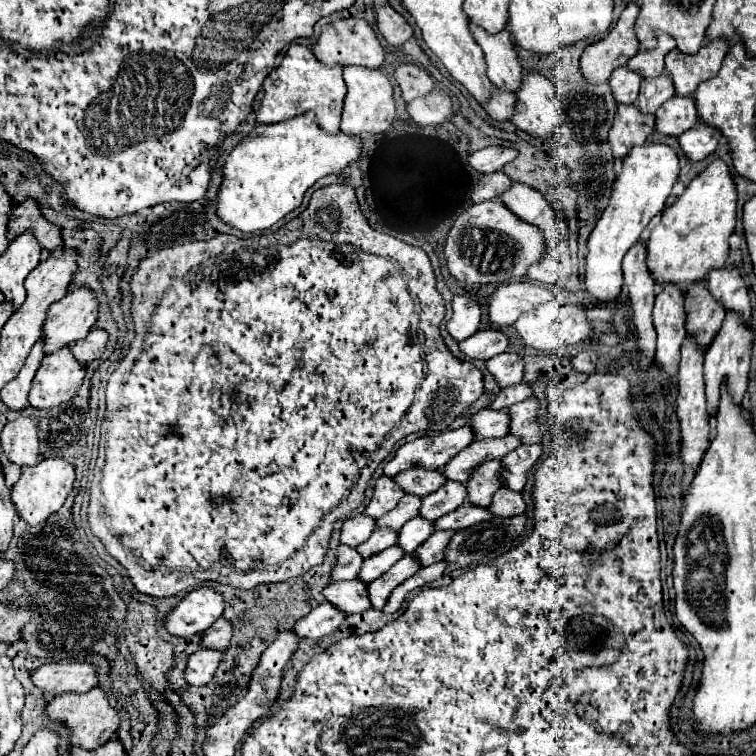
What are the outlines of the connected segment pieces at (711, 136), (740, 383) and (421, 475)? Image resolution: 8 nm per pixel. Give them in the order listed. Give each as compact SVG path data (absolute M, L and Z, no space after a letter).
M698 123L696 127L678 137L682 153L690 163L700 163L708 155L712 155L718 147L718 141L720 141L720 131L704 123Z
M732 311L726 315L722 329L718 331L716 339L706 351L706 361L704 361L704 383L706 383L706 401L708 401L708 413L714 417L718 413L720 405L720 389L726 385L728 395L736 405L742 403L748 387L748 369L750 369L750 357L752 357L752 331L746 325L740 325L736 315Z
M412 467L400 475L396 475L396 485L402 487L402 491L418 497L426 497L440 489L444 485L446 477L438 471L426 471L420 467Z

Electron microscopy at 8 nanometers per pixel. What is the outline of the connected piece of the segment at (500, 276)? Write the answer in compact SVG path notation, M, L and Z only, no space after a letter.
M498 199L468 207L454 221L444 245L444 261L450 275L460 283L470 285L508 283L514 279L522 279L526 275L526 269L532 263L540 261L542 255L544 255L542 231L512 215Z

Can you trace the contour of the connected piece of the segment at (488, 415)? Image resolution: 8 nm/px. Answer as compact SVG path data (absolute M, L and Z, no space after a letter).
M482 409L470 417L470 427L478 439L496 439L508 435L510 417L506 411Z

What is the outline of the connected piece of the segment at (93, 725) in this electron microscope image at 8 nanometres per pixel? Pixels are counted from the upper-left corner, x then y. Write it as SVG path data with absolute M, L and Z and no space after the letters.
M94 687L88 693L74 693L74 695L60 695L48 701L46 705L46 715L52 721L62 721L70 729L70 745L72 747L82 747L82 749L96 749L116 737L118 729L118 711L110 707L106 695L102 689Z

